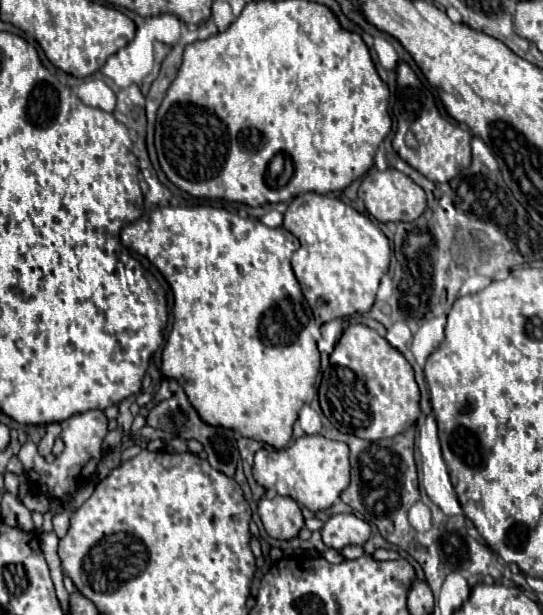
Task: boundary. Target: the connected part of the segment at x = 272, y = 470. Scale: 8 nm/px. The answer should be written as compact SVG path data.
M320 434L300 436L292 446L282 450L260 448L254 454L254 480L272 494L290 496L312 512L324 510L338 500L340 492L350 483L350 449L344 442L328 440Z

